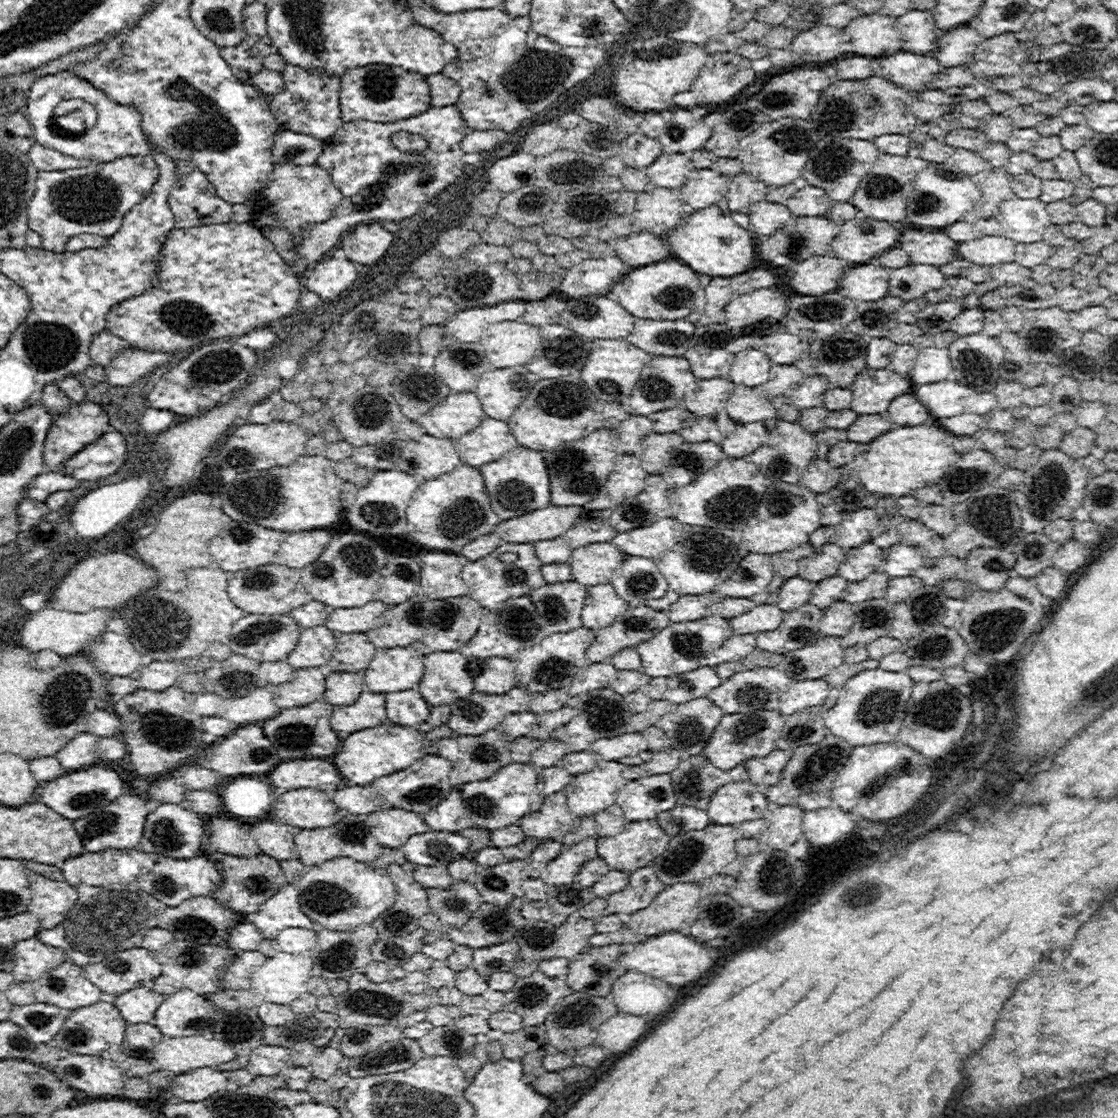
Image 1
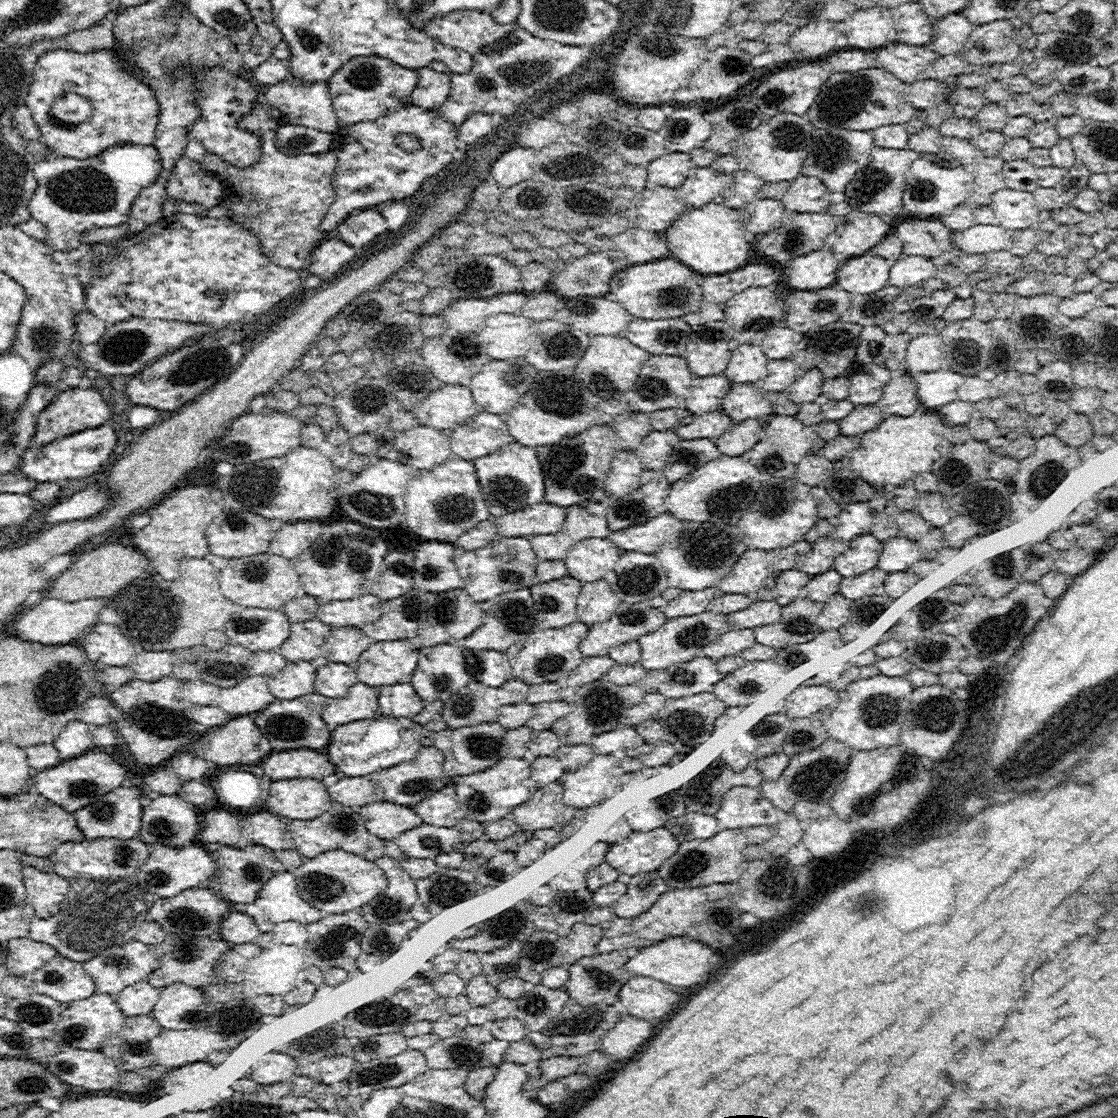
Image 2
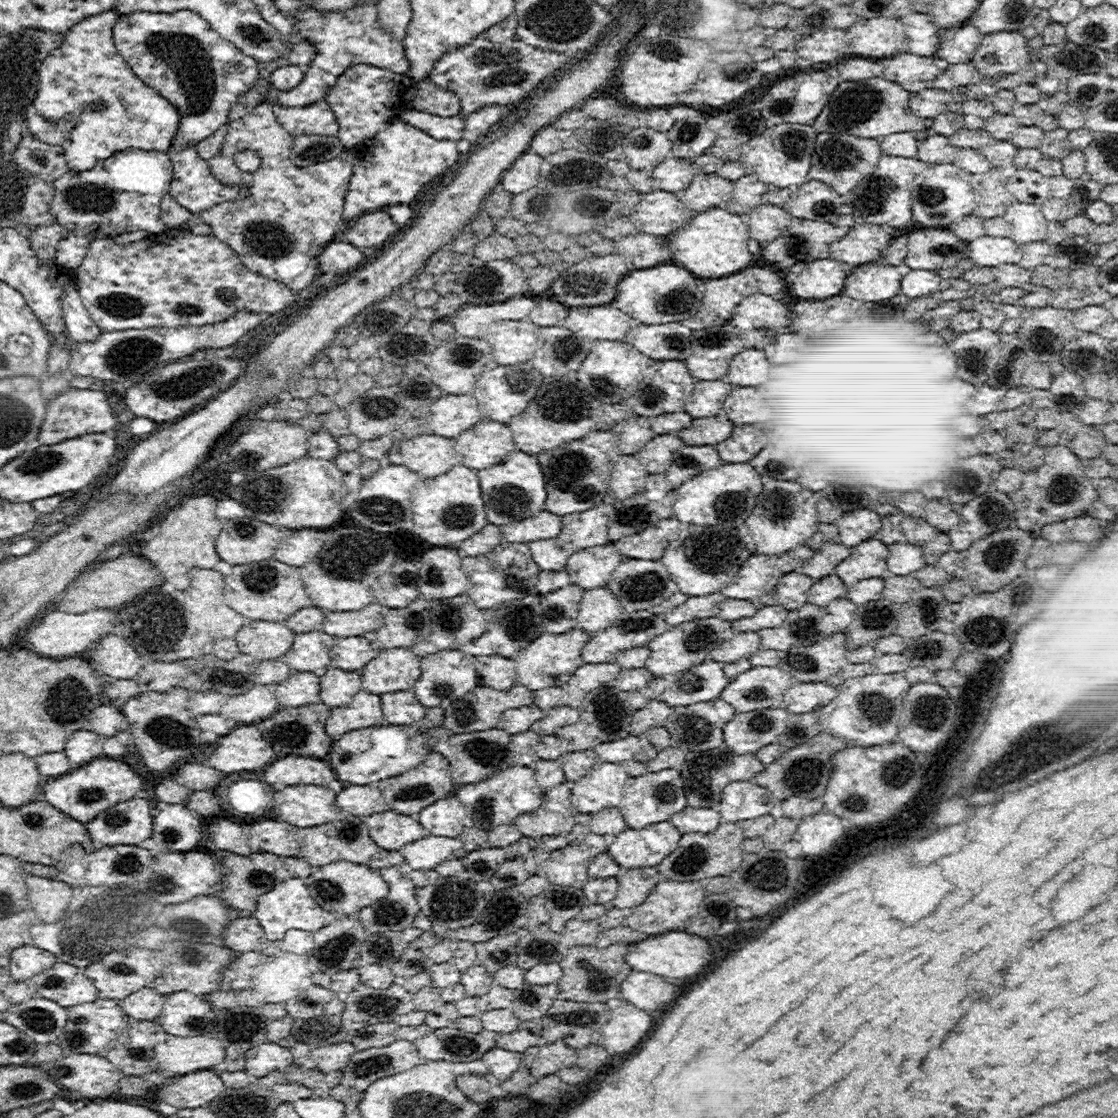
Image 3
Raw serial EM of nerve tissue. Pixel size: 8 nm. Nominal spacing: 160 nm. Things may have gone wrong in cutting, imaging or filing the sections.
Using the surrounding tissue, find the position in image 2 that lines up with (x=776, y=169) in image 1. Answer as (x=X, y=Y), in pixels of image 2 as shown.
(x=772, y=164)

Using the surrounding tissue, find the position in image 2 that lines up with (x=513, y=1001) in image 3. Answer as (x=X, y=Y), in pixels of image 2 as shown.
(x=519, y=1010)

